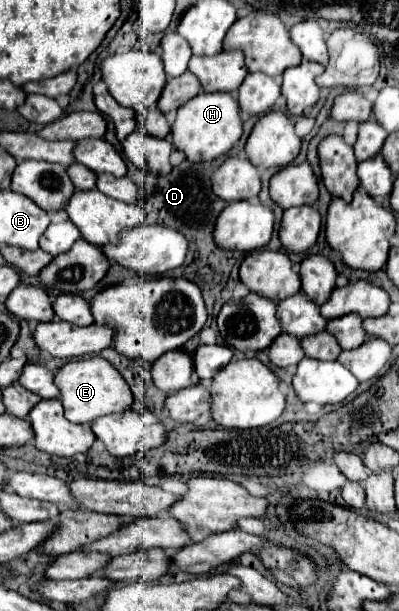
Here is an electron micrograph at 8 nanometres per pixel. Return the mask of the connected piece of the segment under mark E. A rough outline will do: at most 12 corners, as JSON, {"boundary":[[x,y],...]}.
{"boundary":[[102,357],[54,377],[64,417],[90,425],[130,409],[132,391]]}

